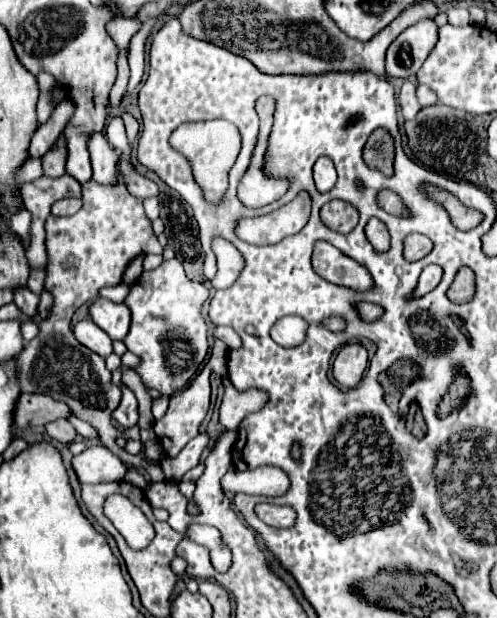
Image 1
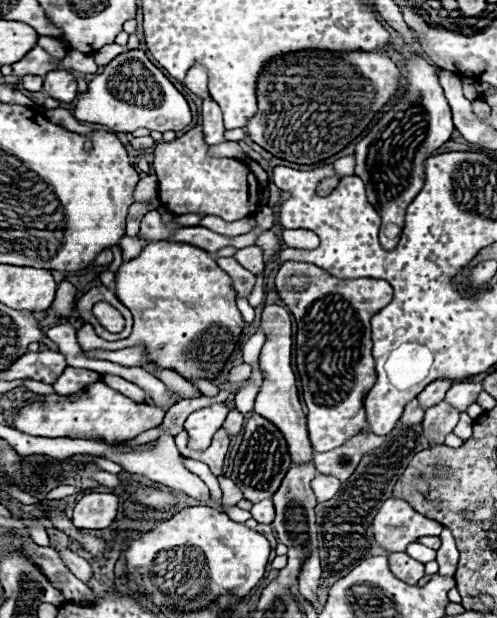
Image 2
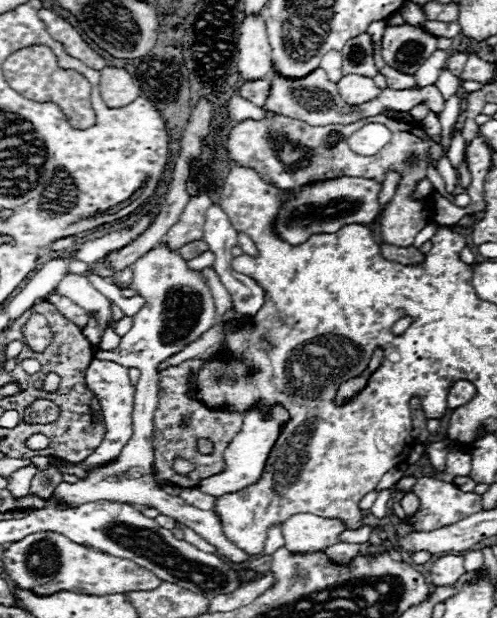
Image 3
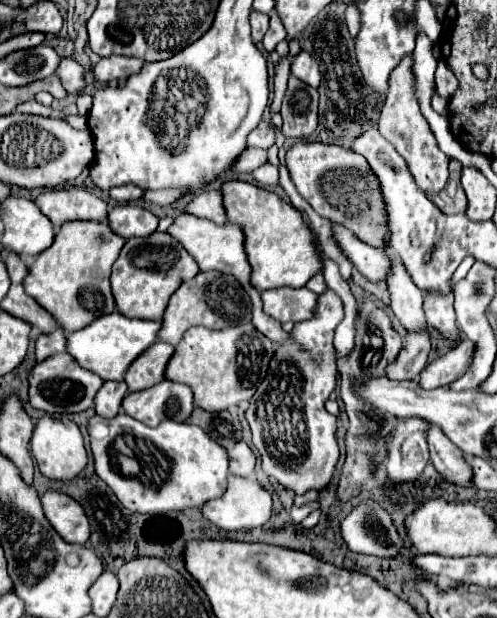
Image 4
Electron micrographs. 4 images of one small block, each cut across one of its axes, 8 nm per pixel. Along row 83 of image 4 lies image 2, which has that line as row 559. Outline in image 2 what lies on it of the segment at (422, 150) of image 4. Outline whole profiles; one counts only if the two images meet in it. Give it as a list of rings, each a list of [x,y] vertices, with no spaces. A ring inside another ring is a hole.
[[[394,552],[388,558],[390,558],[390,570],[398,580],[406,584],[416,584],[424,576],[424,564],[416,562],[406,552]]]

